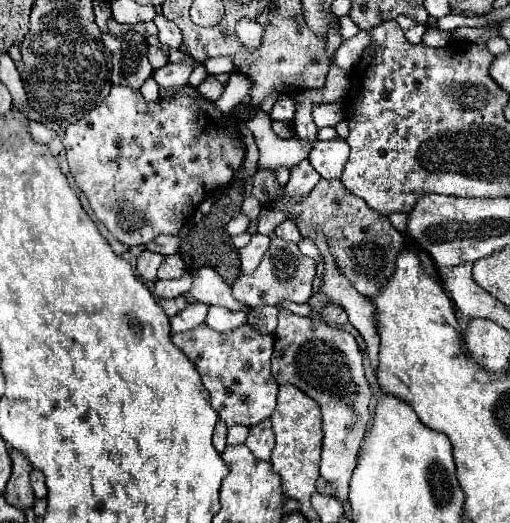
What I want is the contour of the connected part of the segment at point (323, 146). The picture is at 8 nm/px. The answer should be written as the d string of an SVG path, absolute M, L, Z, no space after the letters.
M336 138L336 140L326 140L326 142L324 140L314 142L308 160L322 178L332 180L332 178L342 176L348 156L350 156L350 150L348 150L346 140Z

